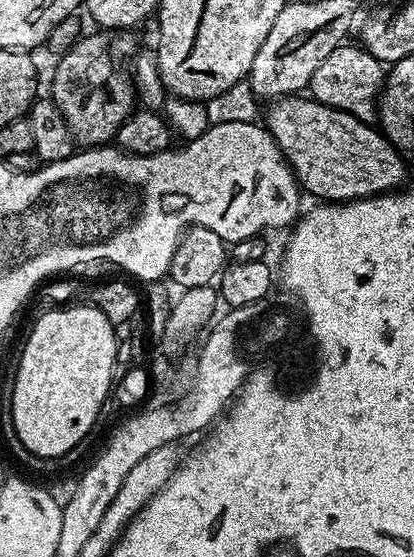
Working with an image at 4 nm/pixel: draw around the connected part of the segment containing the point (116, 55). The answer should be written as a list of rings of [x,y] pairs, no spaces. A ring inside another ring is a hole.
[[[98,30],[95,33],[95,36],[83,35],[62,54],[54,72],[52,99],[78,146],[109,145],[136,108],[134,82],[128,78],[127,65],[122,65],[122,59],[135,51],[135,33],[130,30]]]

